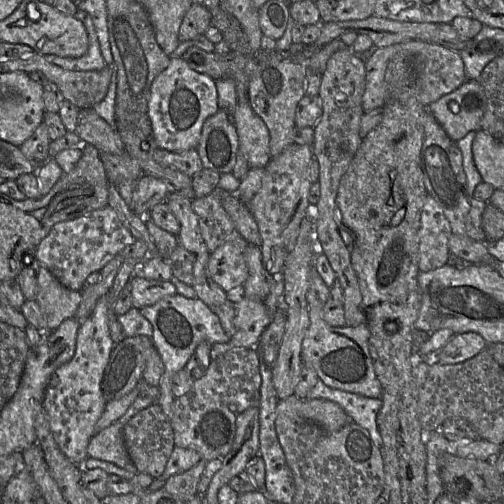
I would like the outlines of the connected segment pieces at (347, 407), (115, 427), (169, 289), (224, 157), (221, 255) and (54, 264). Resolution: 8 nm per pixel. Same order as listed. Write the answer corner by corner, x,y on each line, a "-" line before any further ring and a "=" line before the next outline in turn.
319,380
309,392
308,399
327,399
339,404
353,422
370,433
374,443
382,450
383,440
376,422
377,413
382,406
381,398
331,388
=
119,421
95,433
89,441
89,457
111,462
134,474
138,473
133,464
123,438
123,427
=
133,277
129,286
132,295
132,306
137,309
151,306
164,297
177,293
172,281
150,280
143,277
=
218,110
209,116
202,128
197,146
203,167
219,172
232,173
239,153
239,135
234,116
=
236,231
210,256
210,275
229,295
239,292
248,278
245,258
248,245
249,243
=
110,207
95,210
74,220
55,224
36,248
40,266
45,266
62,285
73,291
82,291
87,277
99,272
136,238

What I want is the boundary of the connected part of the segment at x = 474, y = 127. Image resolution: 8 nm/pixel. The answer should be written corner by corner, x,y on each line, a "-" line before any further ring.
466,79
453,92
428,105
434,116
454,141
462,139
470,131
479,131
486,107
486,97
478,80

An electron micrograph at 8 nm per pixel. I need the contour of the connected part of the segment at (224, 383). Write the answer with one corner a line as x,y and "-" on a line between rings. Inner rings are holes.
236,349
213,359
206,373
194,380
190,391
174,399
172,427
175,446
192,449
201,459
223,459
233,446
236,420
248,408
259,408
260,358
256,349

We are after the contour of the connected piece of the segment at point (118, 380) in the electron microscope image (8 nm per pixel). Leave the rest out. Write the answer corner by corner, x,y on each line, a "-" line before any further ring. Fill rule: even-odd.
146,336
125,337
114,344
102,379
106,402
118,400
138,386
153,350
153,342

